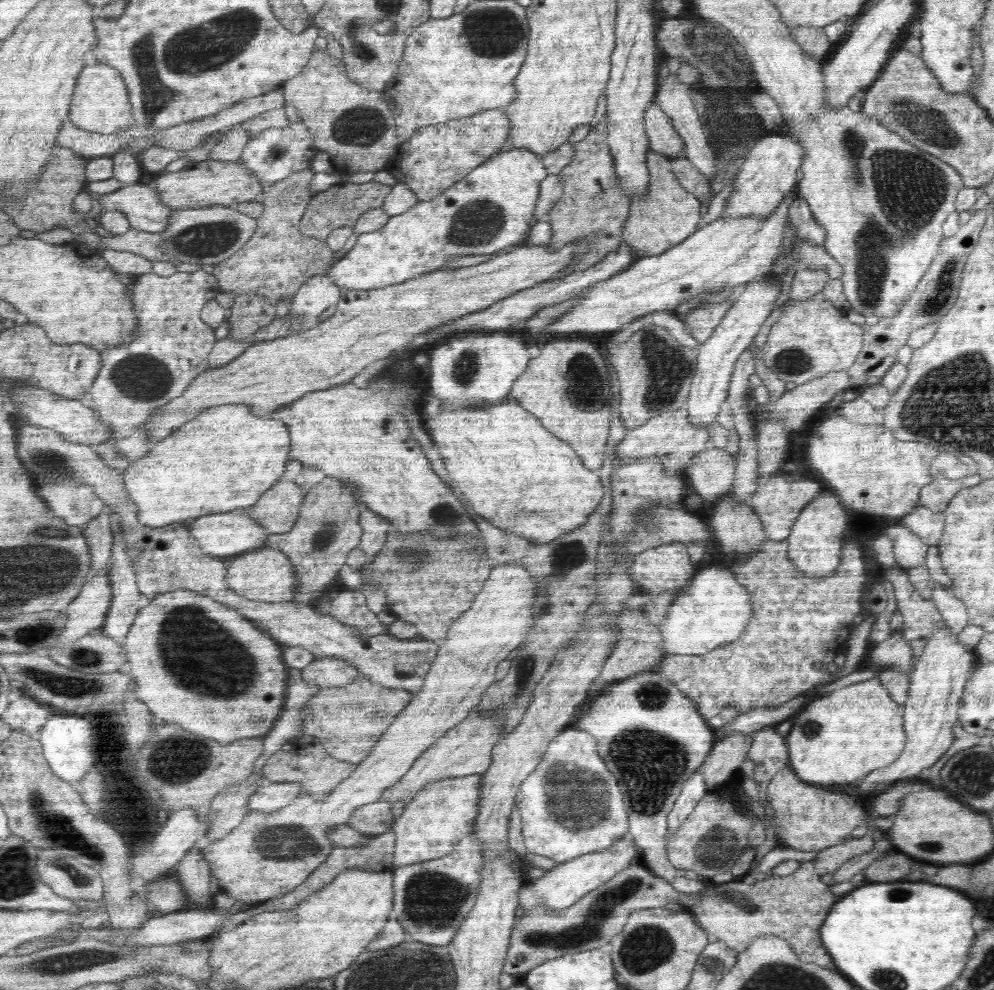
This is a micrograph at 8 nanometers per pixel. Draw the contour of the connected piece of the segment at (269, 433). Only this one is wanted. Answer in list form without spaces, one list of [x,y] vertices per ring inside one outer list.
[[[244,404],[217,406],[203,410],[196,418],[174,429],[168,438],[157,441],[146,458],[128,462],[123,483],[130,500],[138,509],[138,522],[150,528],[168,526],[172,522],[187,523],[195,518],[236,508],[254,506],[282,474],[288,464],[291,438],[282,422],[256,418]]]

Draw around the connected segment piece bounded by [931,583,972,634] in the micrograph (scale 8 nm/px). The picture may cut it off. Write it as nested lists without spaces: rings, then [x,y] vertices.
[[[935,583],[931,599],[952,632],[957,634],[968,625],[972,612],[968,612],[969,609],[962,604],[962,601],[954,598],[946,587]]]

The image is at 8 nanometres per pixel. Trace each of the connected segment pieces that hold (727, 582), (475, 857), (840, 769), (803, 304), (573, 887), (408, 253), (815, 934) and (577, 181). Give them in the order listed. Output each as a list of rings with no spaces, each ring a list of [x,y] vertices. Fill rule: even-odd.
[[[718,566],[699,567],[691,576],[684,592],[676,594],[676,600],[671,602],[670,616],[667,616],[660,626],[664,636],[664,650],[672,655],[700,656],[738,640],[752,620],[752,597],[744,586],[740,586],[732,570],[724,570]]]
[[[476,833],[461,838],[455,849],[442,858],[401,866],[393,870],[393,905],[390,919],[396,919],[407,938],[416,942],[447,946],[456,930],[474,908],[482,884],[482,845]]]
[[[876,677],[817,698],[811,703],[808,702],[803,709],[804,712],[798,713],[791,719],[793,725],[790,734],[786,736],[786,745],[789,753],[788,765],[804,782],[812,782],[812,784],[852,782],[870,774],[876,768],[892,764],[898,758],[898,754],[904,750],[906,734],[902,728],[900,706],[892,700],[892,696]]]
[[[822,291],[806,300],[796,300],[784,306],[784,312],[759,350],[760,357],[766,368],[770,368],[780,380],[797,385],[831,372],[847,371],[862,350],[865,329],[859,325],[846,326],[844,322],[845,314],[827,301]]]
[[[620,838],[610,848],[583,854],[578,858],[569,860],[547,871],[541,878],[535,881],[527,881],[519,889],[519,906],[524,910],[532,910],[536,906],[545,906],[549,910],[562,910],[575,906],[580,898],[594,893],[598,886],[602,886],[611,878],[614,878],[621,870],[628,867],[632,862],[639,861],[640,851],[635,843]]]
[[[522,148],[500,150],[444,190],[443,194],[428,201],[419,201],[407,212],[390,217],[380,230],[355,236],[348,249],[338,256],[328,276],[342,289],[372,290],[442,269],[449,261],[459,257],[501,254],[524,244],[531,230],[530,222],[536,211],[541,182],[548,175],[540,155]]]
[[[810,860],[800,863],[788,876],[772,876],[751,885],[738,879],[707,884],[698,892],[698,904],[690,906],[688,910],[711,939],[726,942],[738,952],[744,952],[754,938],[772,934],[788,940],[796,957],[805,963],[811,962],[837,971],[820,940],[820,928],[838,898],[828,888],[827,879],[816,871],[814,860]]]
[[[602,120],[597,126],[593,126],[587,136],[574,143],[576,154],[568,166],[559,172],[560,179],[564,181],[564,195],[556,201],[552,211],[546,216],[552,228],[552,240],[548,242],[548,249],[558,250],[568,243],[579,241],[582,237],[588,237],[588,253],[581,256],[581,260],[570,267],[556,273],[554,278],[561,279],[564,275],[586,270],[604,260],[612,252],[623,244],[621,236],[624,232],[624,224],[628,220],[631,200],[621,190],[616,177],[616,167],[612,160],[612,153],[608,146],[607,121]]]

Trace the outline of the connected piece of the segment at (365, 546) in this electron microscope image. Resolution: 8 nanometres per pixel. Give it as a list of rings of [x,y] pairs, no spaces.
[[[366,507],[362,508],[359,523],[363,530],[359,547],[366,553],[363,570],[367,571],[373,562],[375,554],[378,554],[383,547],[387,534],[395,533],[396,529],[387,518],[381,517]]]

